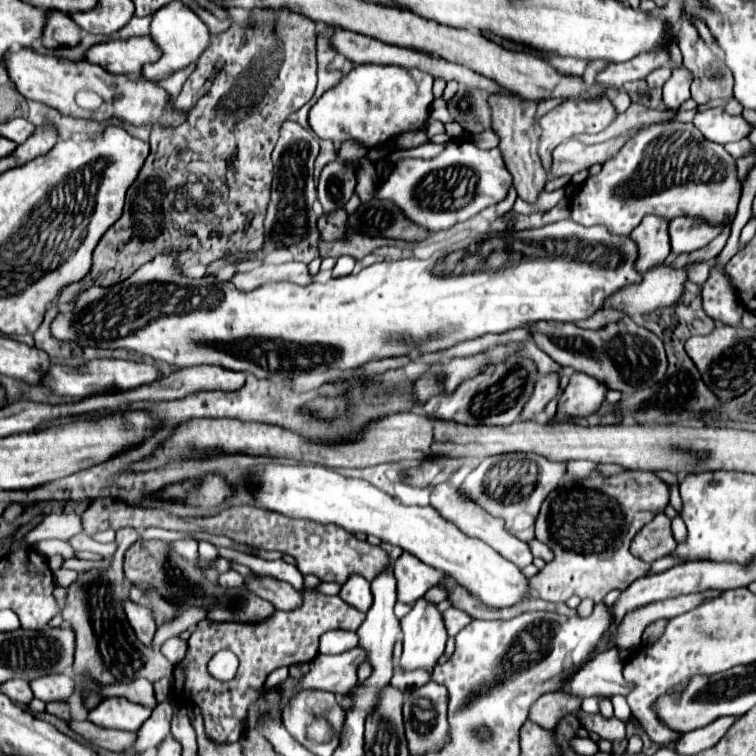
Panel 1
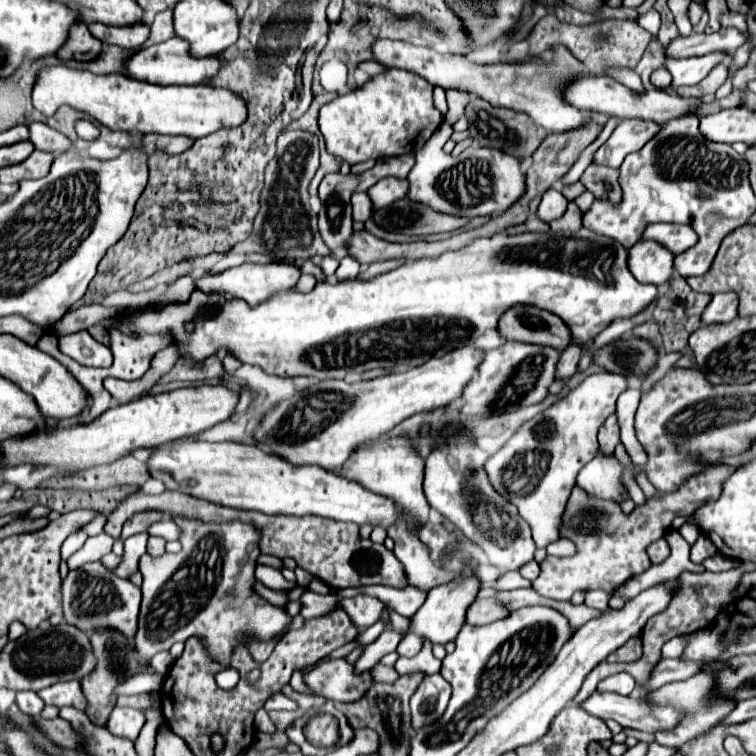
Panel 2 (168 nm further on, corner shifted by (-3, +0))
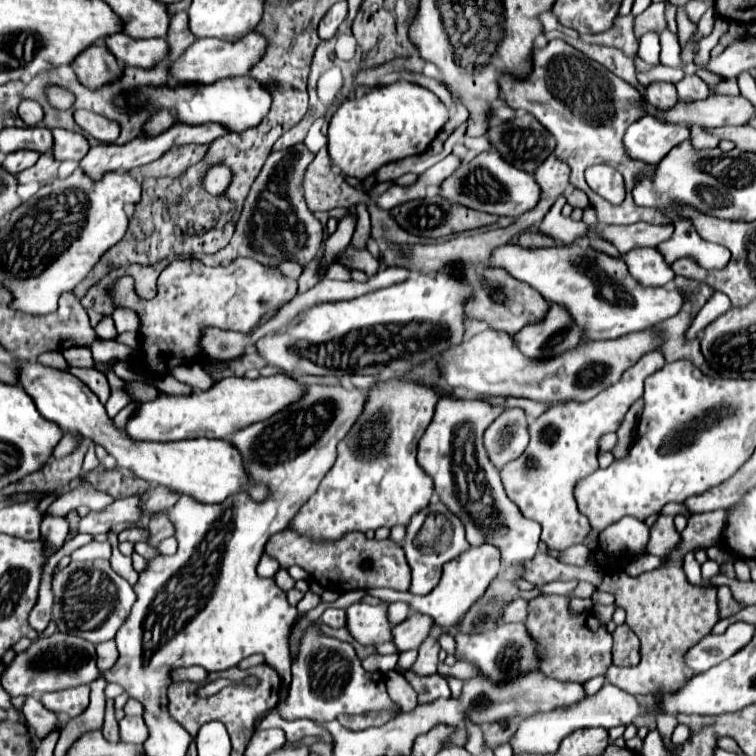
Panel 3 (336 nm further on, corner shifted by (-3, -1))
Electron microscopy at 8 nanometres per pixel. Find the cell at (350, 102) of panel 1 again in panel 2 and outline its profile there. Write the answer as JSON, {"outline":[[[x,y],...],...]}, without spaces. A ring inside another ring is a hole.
{"outline":[[[389,69],[373,77],[353,93],[339,95],[319,113],[319,129],[325,137],[327,151],[349,165],[415,153],[435,133],[441,121],[443,117],[433,105],[433,85],[403,69]]]}

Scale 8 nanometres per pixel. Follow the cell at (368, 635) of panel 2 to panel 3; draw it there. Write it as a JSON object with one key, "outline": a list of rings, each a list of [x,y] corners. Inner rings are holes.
{"outline":[[[395,602],[395,604],[389,604],[387,618],[389,618],[391,626],[397,626],[397,624],[399,624],[399,622],[403,622],[407,616],[409,616],[409,606],[407,606],[405,602]]]}

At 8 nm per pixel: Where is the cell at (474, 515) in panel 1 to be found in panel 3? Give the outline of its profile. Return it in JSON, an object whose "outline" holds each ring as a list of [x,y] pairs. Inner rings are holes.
{"outline":[[[441,398],[435,406],[435,416],[427,426],[427,432],[419,440],[417,462],[427,476],[433,478],[439,500],[463,522],[471,546],[481,546],[487,542],[499,548],[501,562],[505,566],[525,564],[539,548],[541,526],[539,522],[525,518],[519,506],[507,498],[499,470],[491,466],[491,460],[487,458],[483,432],[495,420],[495,416],[497,410],[487,402]]]}

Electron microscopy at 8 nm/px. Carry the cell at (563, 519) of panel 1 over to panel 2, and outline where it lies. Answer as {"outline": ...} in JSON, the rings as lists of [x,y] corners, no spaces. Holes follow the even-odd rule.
{"outline":[[[719,465],[715,469],[705,469],[705,473],[691,477],[685,481],[675,493],[663,493],[661,499],[649,499],[647,505],[635,507],[631,515],[625,515],[619,505],[615,503],[603,503],[603,505],[593,505],[591,507],[591,497],[583,493],[583,489],[575,487],[565,515],[563,515],[563,529],[561,537],[571,539],[577,545],[577,553],[567,559],[557,559],[557,557],[545,557],[541,563],[541,573],[533,581],[533,589],[549,599],[557,601],[567,601],[575,591],[593,591],[593,589],[603,589],[609,595],[617,591],[619,585],[623,585],[627,579],[641,575],[645,569],[649,569],[649,557],[647,557],[647,547],[665,537],[665,533],[671,527],[671,521],[677,515],[693,515],[703,501],[715,501],[721,495],[723,483],[735,473],[737,467],[729,465]],[[607,533],[607,537],[597,535]]]}

